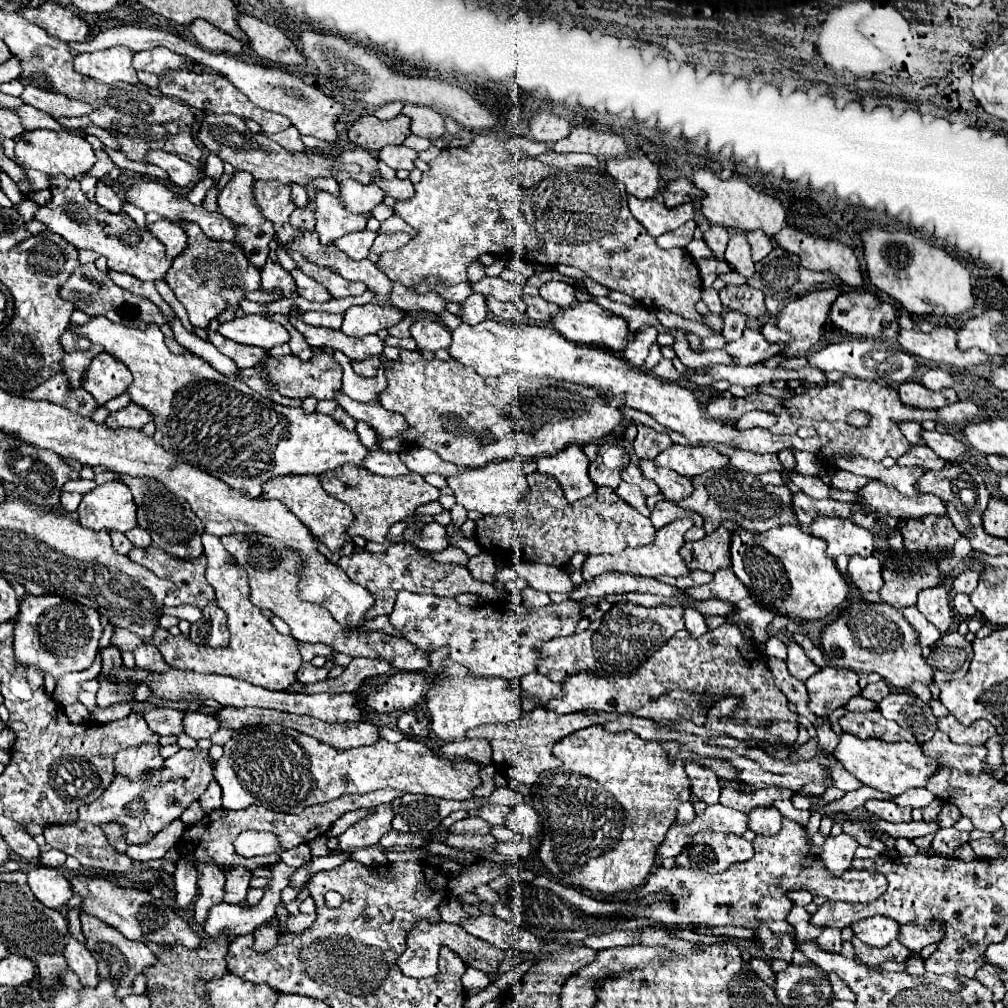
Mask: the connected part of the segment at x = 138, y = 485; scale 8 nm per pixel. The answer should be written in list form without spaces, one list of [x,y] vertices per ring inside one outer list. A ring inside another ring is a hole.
[[[118,477],[116,481],[128,485],[128,489],[134,495],[134,503],[138,507],[138,525],[142,529],[146,529],[152,537],[154,545],[160,545],[166,553],[172,553],[174,557],[200,557],[200,553],[204,553],[202,549],[202,541],[200,535],[204,533],[204,523],[200,521],[200,517],[190,509],[186,499],[176,497],[172,491],[168,491],[164,485],[160,485],[160,481],[156,479],[146,479],[146,477]]]

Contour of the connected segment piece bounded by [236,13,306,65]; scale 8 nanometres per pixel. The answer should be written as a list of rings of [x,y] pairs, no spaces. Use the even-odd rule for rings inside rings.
[[[238,13],[236,23],[246,33],[252,51],[256,51],[262,59],[284,63],[284,65],[304,65],[306,63],[306,59],[300,55],[296,45],[280,29],[252,15],[246,15],[246,13]]]

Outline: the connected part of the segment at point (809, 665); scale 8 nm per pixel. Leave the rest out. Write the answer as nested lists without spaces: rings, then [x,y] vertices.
[[[788,643],[788,669],[790,673],[796,677],[796,679],[802,679],[806,681],[812,673],[818,671],[818,667],[806,657],[804,649],[798,645],[798,643]]]

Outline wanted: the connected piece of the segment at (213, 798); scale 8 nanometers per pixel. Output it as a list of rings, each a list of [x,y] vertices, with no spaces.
[[[212,781],[212,783],[210,783],[208,791],[200,797],[198,803],[202,805],[202,809],[204,809],[206,813],[208,813],[208,811],[214,811],[214,809],[218,809],[218,807],[222,807],[222,789],[220,789],[218,781]]]

